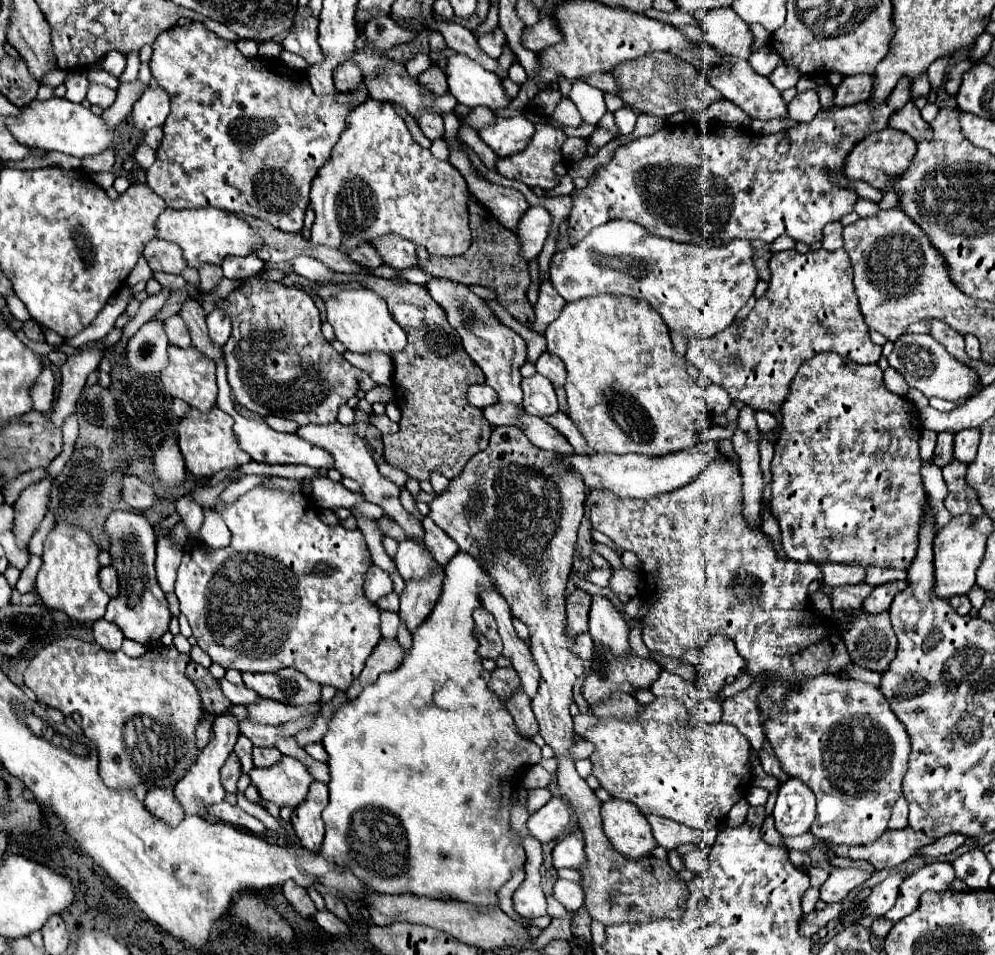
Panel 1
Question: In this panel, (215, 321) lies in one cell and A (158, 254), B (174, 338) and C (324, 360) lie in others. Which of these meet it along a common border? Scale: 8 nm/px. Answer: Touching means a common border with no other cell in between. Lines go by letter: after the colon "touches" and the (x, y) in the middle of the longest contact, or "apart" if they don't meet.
A: apart
B: apart
C: touches (230, 324)

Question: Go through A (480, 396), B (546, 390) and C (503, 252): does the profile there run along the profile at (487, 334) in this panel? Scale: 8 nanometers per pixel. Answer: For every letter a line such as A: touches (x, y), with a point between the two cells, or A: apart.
A: touches (493, 389)
B: touches (522, 392)
C: touches (452, 280)

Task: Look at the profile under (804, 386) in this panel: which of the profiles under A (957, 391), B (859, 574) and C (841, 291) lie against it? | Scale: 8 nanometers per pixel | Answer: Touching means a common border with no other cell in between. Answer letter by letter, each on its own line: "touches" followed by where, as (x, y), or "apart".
A: touches (900, 374)
B: touches (843, 564)
C: touches (817, 354)

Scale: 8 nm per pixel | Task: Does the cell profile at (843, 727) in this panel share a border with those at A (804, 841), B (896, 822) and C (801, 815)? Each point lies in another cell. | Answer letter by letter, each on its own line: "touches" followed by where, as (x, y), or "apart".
A: touches (816, 837)
B: touches (891, 811)
C: touches (814, 796)

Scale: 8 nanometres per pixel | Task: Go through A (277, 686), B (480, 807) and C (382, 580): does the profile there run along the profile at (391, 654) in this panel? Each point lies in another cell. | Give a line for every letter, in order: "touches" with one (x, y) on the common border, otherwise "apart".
A: apart
B: touches (377, 678)
C: apart

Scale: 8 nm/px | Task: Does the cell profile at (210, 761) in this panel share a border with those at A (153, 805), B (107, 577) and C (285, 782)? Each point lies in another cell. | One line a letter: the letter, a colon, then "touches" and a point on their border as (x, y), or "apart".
A: touches (178, 802)
B: apart
C: apart

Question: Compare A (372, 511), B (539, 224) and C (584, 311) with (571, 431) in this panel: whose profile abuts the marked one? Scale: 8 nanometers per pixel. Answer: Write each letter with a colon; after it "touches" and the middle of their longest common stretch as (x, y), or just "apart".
A: apart
B: apart
C: touches (580, 433)

